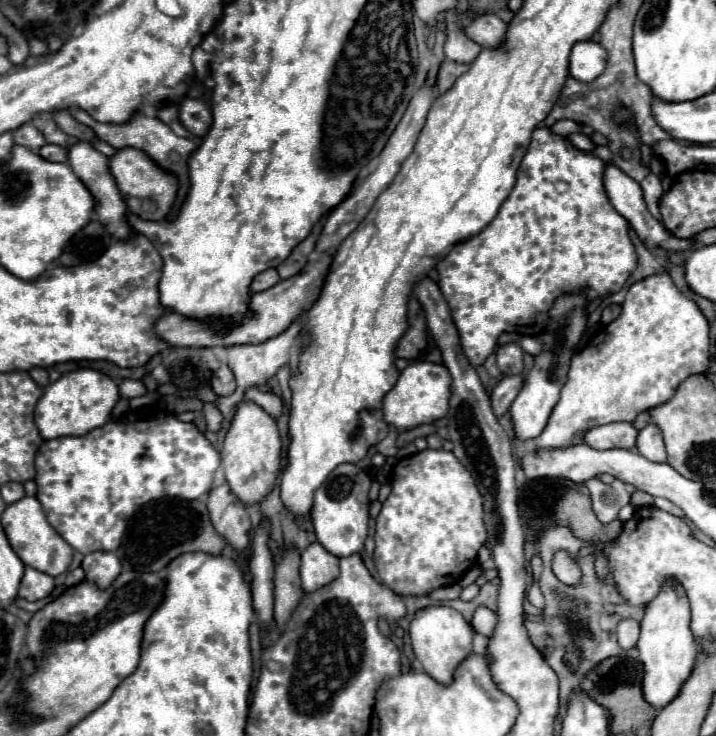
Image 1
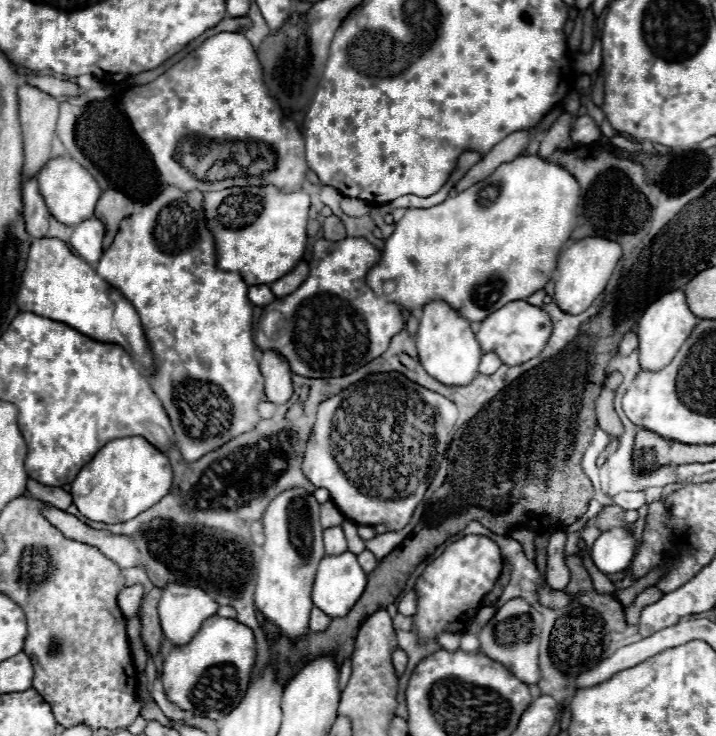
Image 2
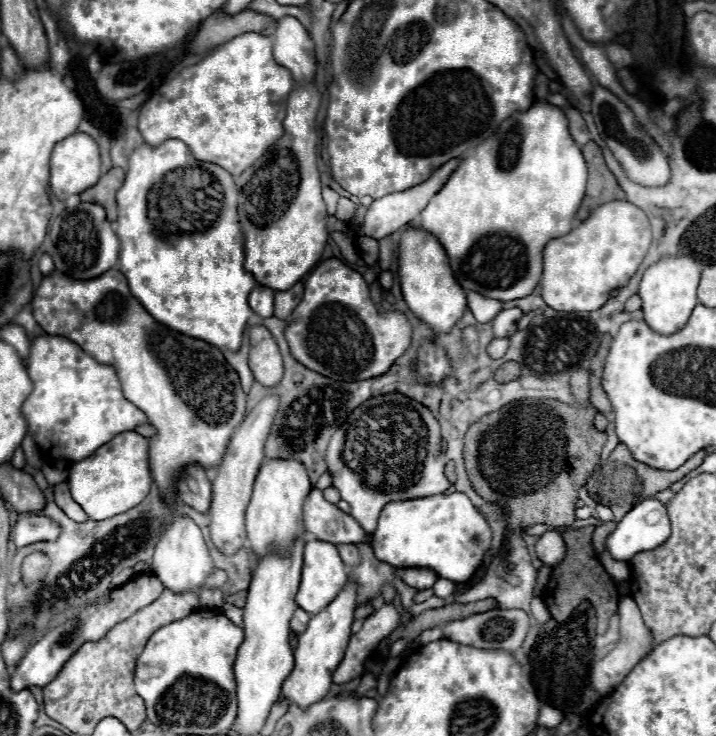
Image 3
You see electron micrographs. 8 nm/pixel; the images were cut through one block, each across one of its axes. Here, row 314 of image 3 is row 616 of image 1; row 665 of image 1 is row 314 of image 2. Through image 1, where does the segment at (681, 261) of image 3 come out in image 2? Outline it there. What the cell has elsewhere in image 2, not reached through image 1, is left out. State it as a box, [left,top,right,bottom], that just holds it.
[636,290,700,370]

